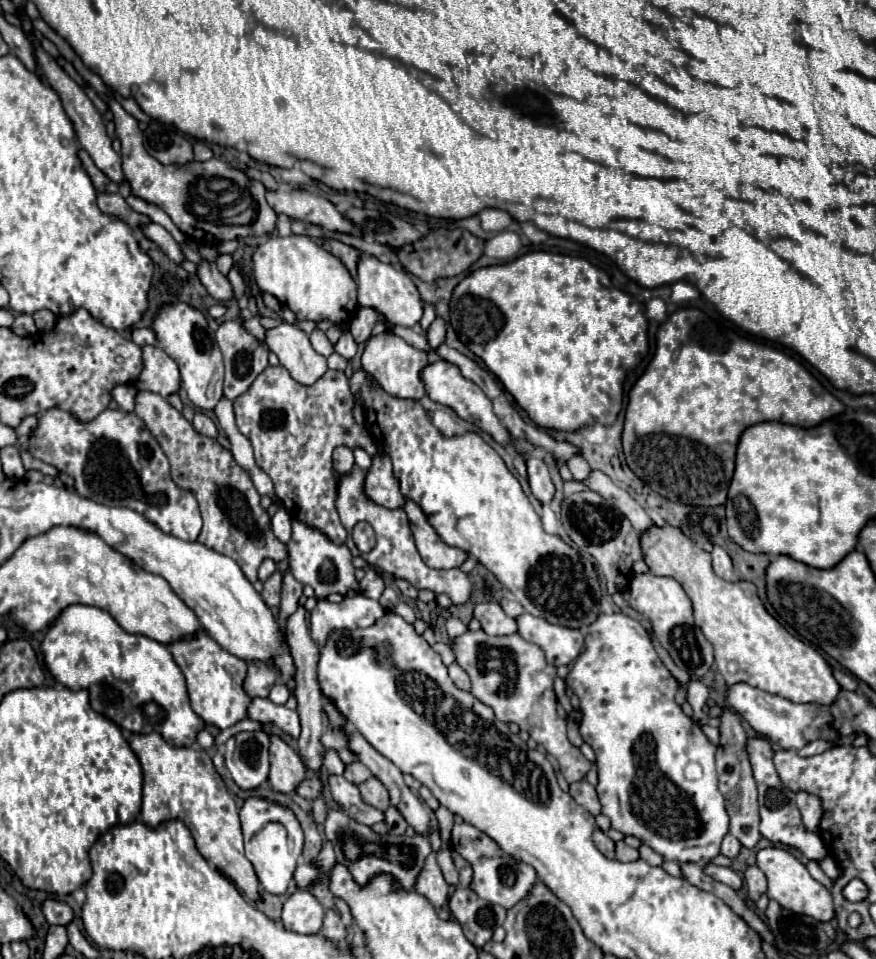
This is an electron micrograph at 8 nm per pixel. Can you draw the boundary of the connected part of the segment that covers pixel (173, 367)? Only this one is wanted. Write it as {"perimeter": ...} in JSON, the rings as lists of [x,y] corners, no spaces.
{"perimeter":[[[144,345],[142,357],[144,357],[144,371],[138,379],[140,389],[158,393],[162,397],[176,393],[180,385],[178,365],[164,353],[164,349],[158,345]]]}

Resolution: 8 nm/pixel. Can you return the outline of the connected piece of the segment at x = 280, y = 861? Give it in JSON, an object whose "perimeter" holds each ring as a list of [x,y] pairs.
{"perimeter":[[[248,797],[240,809],[240,823],[244,831],[246,859],[254,865],[260,885],[268,893],[284,893],[292,881],[296,859],[302,853],[302,827],[290,807],[272,803],[262,797]]]}

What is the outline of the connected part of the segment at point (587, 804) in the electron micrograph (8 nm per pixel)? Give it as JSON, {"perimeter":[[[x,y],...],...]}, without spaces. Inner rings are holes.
{"perimeter":[[[576,781],[570,785],[570,795],[572,799],[582,805],[586,811],[590,811],[592,815],[598,815],[600,813],[600,801],[598,801],[598,795],[596,795],[596,789],[588,783],[588,781]]]}

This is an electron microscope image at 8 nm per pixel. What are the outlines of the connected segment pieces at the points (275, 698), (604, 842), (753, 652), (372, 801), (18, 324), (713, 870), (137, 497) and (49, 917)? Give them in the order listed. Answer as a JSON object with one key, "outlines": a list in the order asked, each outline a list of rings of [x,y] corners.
{"outlines":[[[[280,681],[272,687],[272,691],[270,691],[270,695],[268,695],[268,699],[270,699],[272,703],[278,703],[278,705],[284,705],[288,697],[290,697],[290,691],[288,691],[286,685],[280,683]]],[[[596,829],[594,835],[592,835],[592,839],[594,839],[594,845],[596,845],[608,859],[614,859],[614,841],[612,841],[604,831]]],[[[652,525],[640,533],[644,561],[652,575],[674,577],[682,583],[694,607],[694,621],[714,647],[716,667],[728,685],[746,681],[768,693],[786,697],[794,703],[830,705],[840,685],[832,677],[832,669],[816,648],[790,635],[762,605],[756,585],[750,581],[730,583],[712,571],[712,557],[696,547],[678,527]]],[[[370,777],[370,779],[366,779],[364,783],[360,783],[358,789],[360,789],[362,799],[364,799],[368,805],[372,805],[372,807],[376,807],[376,809],[380,809],[380,811],[386,811],[386,809],[390,807],[390,795],[388,795],[386,787],[384,787],[376,777]]],[[[20,313],[20,315],[16,315],[16,319],[14,319],[14,323],[12,323],[12,331],[16,333],[16,335],[22,335],[22,337],[32,337],[32,335],[36,335],[36,325],[34,325],[34,319],[32,319],[32,315],[24,315],[24,313]]],[[[706,863],[704,865],[704,873],[710,875],[712,879],[716,879],[716,881],[728,885],[728,887],[732,887],[734,891],[738,891],[742,887],[740,875],[736,871],[732,871],[730,867],[720,867],[720,865],[714,865],[714,863]]],[[[48,409],[38,419],[38,427],[34,429],[30,437],[28,451],[32,451],[32,457],[42,459],[44,463],[50,463],[50,465],[54,463],[58,471],[68,473],[74,479],[74,491],[84,499],[92,499],[108,507],[134,509],[142,513],[148,521],[152,521],[158,529],[162,529],[164,533],[184,541],[196,541],[202,529],[202,517],[200,517],[194,495],[190,491],[180,489],[170,479],[170,465],[162,447],[158,445],[156,437],[148,431],[144,421],[138,419],[134,413],[124,413],[122,409],[106,409],[94,421],[80,423],[62,409]]],[[[48,899],[44,901],[44,907],[42,907],[44,915],[46,915],[46,921],[50,925],[68,925],[72,921],[72,909],[64,903],[64,901],[58,901],[58,899]]]]}

